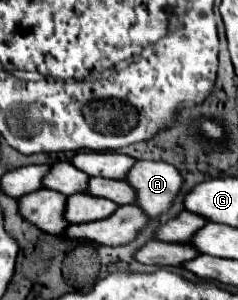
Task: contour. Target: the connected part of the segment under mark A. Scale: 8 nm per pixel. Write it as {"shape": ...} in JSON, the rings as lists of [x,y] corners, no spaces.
{"shape":[[[137,161],[127,181],[137,189],[137,205],[149,217],[167,213],[185,183],[181,171],[165,161]]]}

